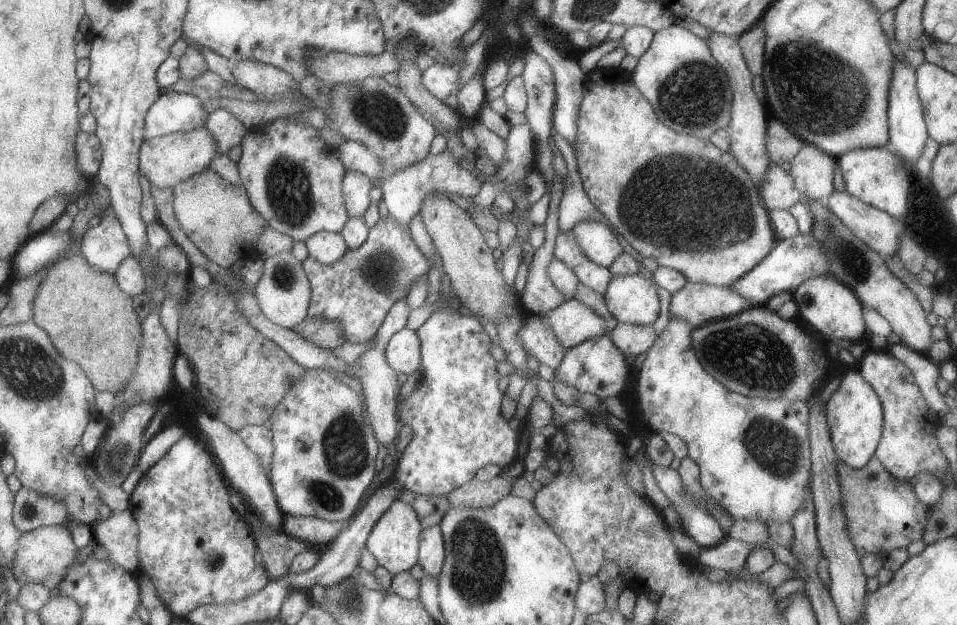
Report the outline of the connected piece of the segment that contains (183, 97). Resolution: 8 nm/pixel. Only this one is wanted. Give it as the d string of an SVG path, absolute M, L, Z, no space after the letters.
M167 92L147 110L143 123L143 138L168 135L203 128L207 113L197 96L187 93Z

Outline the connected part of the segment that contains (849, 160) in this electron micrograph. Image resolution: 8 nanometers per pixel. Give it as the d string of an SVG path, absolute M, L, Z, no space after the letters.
M885 146L849 150L837 158L837 167L841 170L845 191L851 196L886 212L893 218L900 218L905 214L909 168Z

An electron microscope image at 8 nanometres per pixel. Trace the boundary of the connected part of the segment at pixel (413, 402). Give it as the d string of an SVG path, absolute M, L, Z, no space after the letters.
M439 308L429 314L415 334L420 340L421 377L416 388L398 405L399 420L411 426L413 437L399 456L393 477L415 495L447 495L454 488L467 484L482 466L497 464L504 470L511 464L519 446L519 431L509 428L499 411L504 394L497 387L498 360L491 358L489 348L493 343L477 318L461 315L458 309Z

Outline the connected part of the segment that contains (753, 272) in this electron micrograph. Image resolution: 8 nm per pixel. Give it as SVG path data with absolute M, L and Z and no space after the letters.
M797 233L791 238L776 241L771 250L747 274L728 285L737 296L747 298L752 305L765 305L772 296L781 292L792 293L807 278L830 274L827 256L819 242L809 234Z

